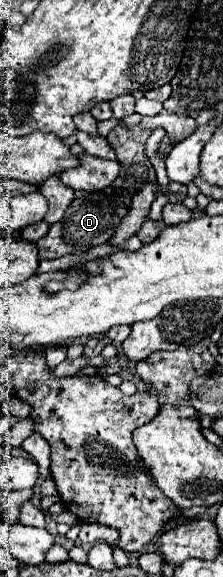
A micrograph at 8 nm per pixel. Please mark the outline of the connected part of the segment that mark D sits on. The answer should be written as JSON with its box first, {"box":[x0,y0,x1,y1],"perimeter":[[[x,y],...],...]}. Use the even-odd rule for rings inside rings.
{"box":[37,111,197,259],"perimeter":[[[163,111],[163,113],[153,115],[153,117],[143,117],[143,121],[133,125],[133,127],[117,125],[107,135],[107,141],[113,147],[113,151],[115,151],[115,155],[117,155],[117,159],[121,163],[121,175],[117,177],[117,181],[111,187],[107,187],[103,191],[87,193],[85,197],[77,197],[67,207],[67,213],[65,213],[63,221],[57,221],[55,225],[51,225],[49,233],[43,239],[37,241],[39,259],[59,259],[59,257],[69,255],[69,253],[83,253],[85,249],[107,243],[113,237],[117,225],[129,213],[129,203],[131,203],[133,195],[143,185],[149,183],[149,175],[153,177],[153,165],[145,155],[145,141],[157,127],[163,127],[167,131],[167,137],[173,143],[179,143],[179,141],[183,141],[185,137],[189,137],[195,131],[197,123],[195,123],[195,119],[191,119],[187,115],[175,115],[175,113]]]}

